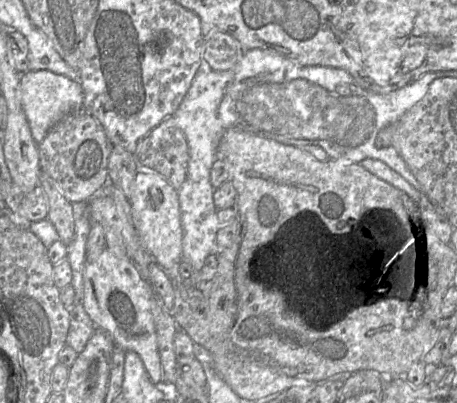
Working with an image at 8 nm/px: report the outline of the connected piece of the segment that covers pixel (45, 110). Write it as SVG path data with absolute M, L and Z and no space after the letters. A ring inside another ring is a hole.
M27 71L20 81L21 103L32 137L39 144L49 130L68 114L83 109L84 93L78 81L47 71Z

